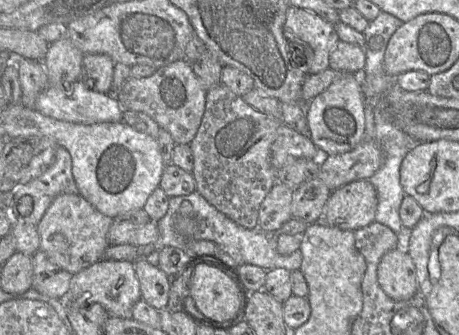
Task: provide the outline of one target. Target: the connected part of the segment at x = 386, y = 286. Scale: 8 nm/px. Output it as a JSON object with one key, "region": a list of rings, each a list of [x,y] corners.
{"region":[[[404,246],[382,256],[377,280],[385,294],[395,301],[408,300],[419,293],[416,267]]]}

